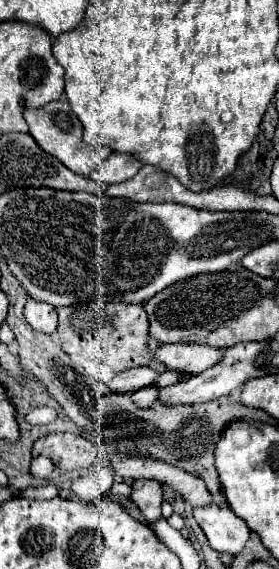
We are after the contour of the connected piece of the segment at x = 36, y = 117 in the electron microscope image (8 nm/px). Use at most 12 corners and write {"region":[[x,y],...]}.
{"region":[[65,99],[23,113],[29,135],[89,177],[111,149],[83,145]]}

